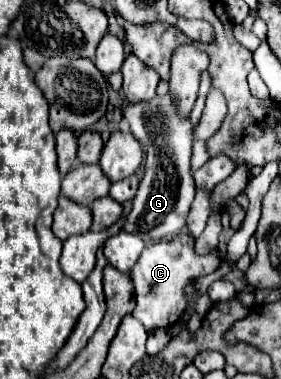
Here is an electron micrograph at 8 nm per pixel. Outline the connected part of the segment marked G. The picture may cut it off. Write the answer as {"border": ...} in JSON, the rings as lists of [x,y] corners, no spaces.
{"border":[[[168,94],[154,96],[150,102],[142,104],[128,104],[124,118],[130,132],[146,146],[146,174],[122,230],[136,234],[142,240],[158,240],[168,234],[178,234],[186,226],[186,216],[194,200],[194,178],[190,172],[194,126],[188,118],[178,118]]]}

